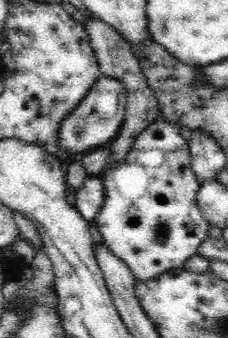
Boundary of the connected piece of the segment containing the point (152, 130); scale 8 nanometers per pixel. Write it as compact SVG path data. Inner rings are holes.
M155 120L136 137L126 162L108 168L100 178L106 185L106 198L93 220L99 225L104 245L126 262L135 279L148 281L158 273L183 266L186 259L196 255L207 235L210 223L196 202L201 184L190 168L189 159L189 144L182 137L179 126Z

